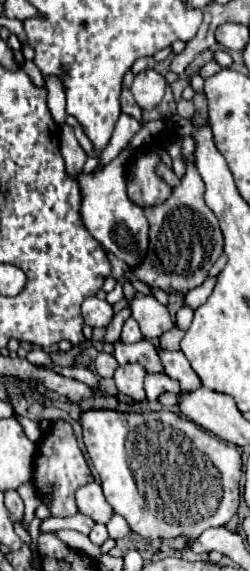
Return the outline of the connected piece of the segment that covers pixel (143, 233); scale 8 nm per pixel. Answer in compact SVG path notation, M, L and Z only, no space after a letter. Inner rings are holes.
M162 120L142 122L140 130L134 134L134 138L128 142L128 146L110 164L102 166L100 170L94 170L94 172L80 172L76 178L82 188L82 220L88 228L88 232L104 246L106 252L112 252L114 256L124 260L128 266L138 266L140 260L146 256L148 222L144 218L144 210L128 198L124 168L136 150L140 150L148 142L158 140L164 132L166 132L166 124Z

